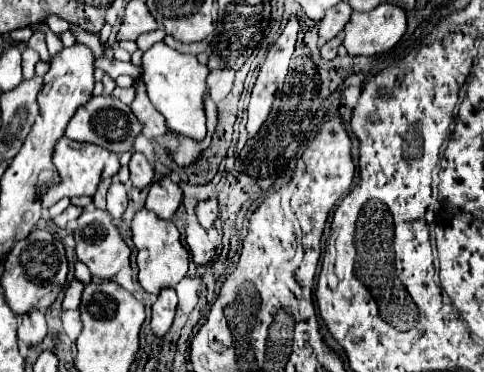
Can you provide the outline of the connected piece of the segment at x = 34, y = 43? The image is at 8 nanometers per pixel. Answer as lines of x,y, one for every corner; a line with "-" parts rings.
34,31
32,33
32,37
28,41
28,47
34,49
34,51
38,51
38,55
40,55
42,61
50,61
50,53
46,49
46,35
42,31

